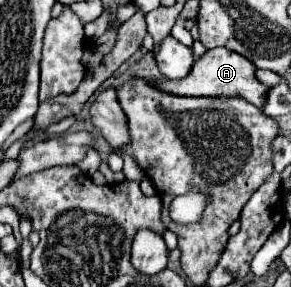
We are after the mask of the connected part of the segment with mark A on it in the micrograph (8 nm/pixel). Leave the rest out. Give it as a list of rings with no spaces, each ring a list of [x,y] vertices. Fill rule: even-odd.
[[[216,47],[206,51],[202,57],[198,57],[190,69],[190,73],[184,79],[160,79],[160,81],[150,81],[156,89],[164,93],[174,93],[174,95],[186,95],[186,97],[230,97],[230,95],[240,95],[246,101],[254,103],[256,107],[264,107],[264,87],[256,75],[254,75],[254,65],[244,59],[242,55],[228,51],[226,47]]]

